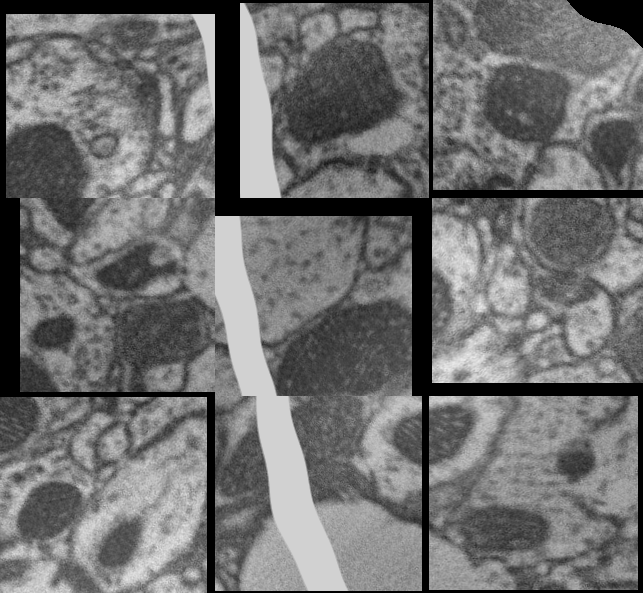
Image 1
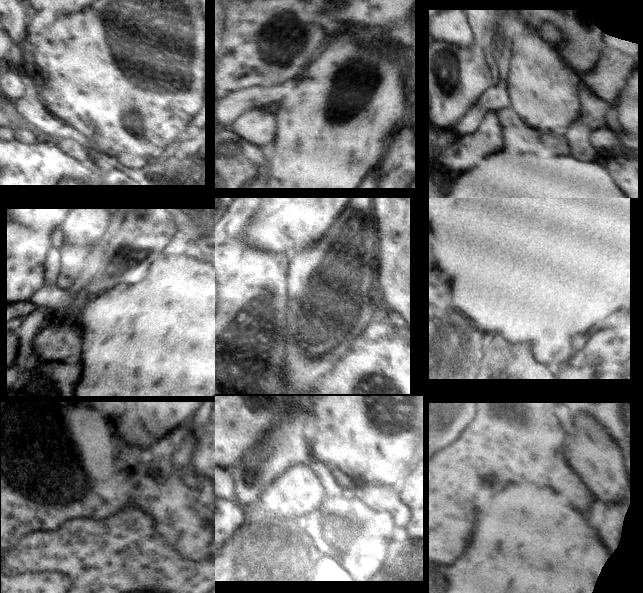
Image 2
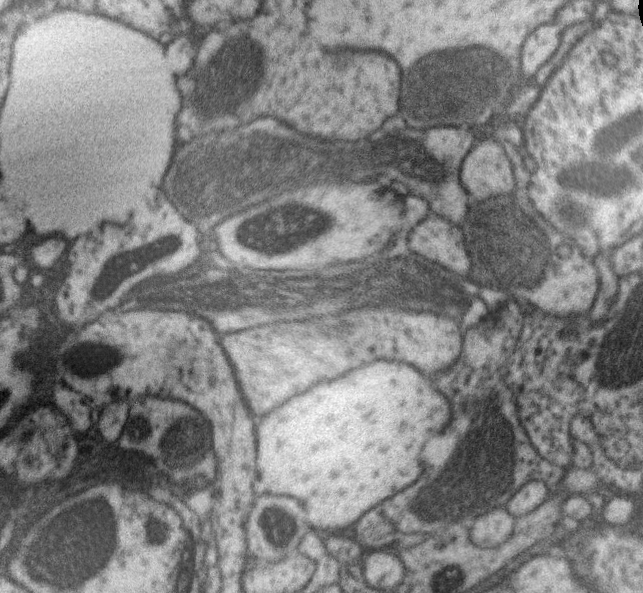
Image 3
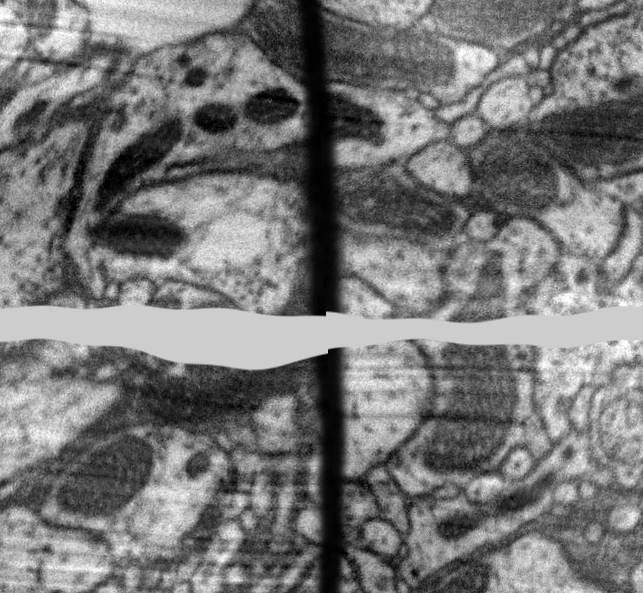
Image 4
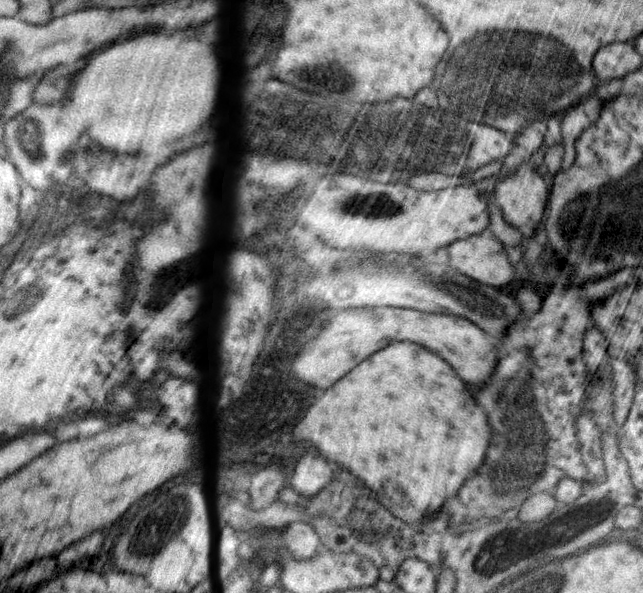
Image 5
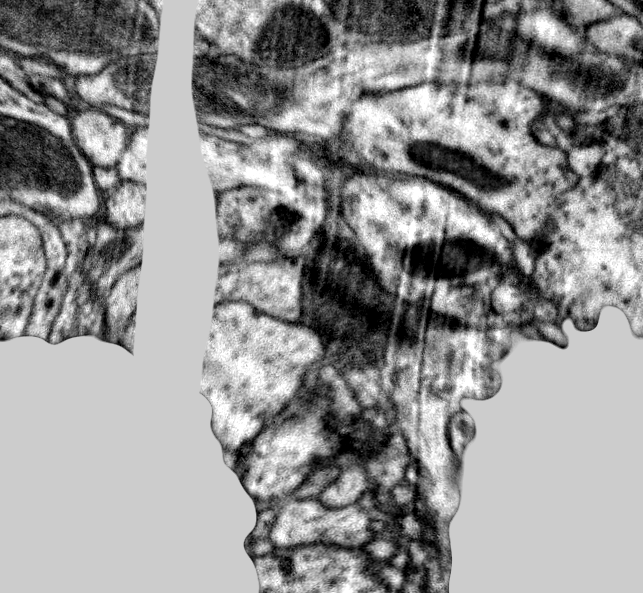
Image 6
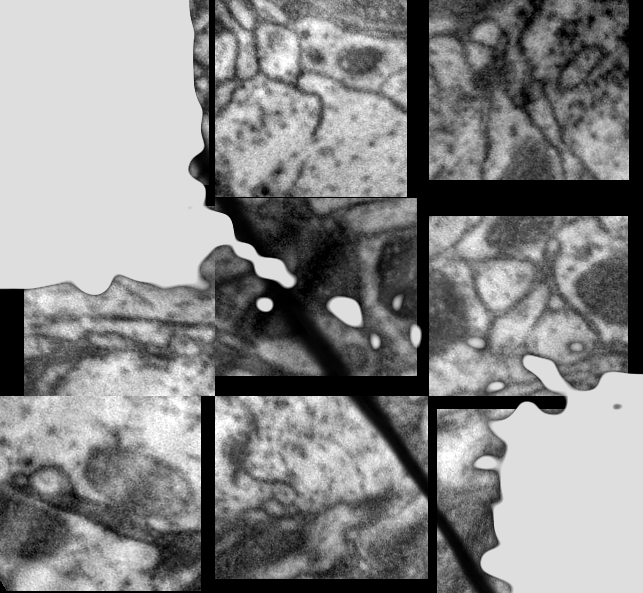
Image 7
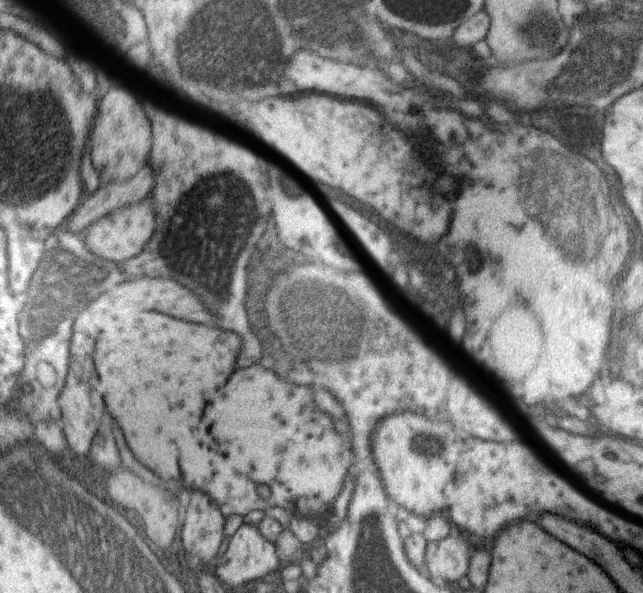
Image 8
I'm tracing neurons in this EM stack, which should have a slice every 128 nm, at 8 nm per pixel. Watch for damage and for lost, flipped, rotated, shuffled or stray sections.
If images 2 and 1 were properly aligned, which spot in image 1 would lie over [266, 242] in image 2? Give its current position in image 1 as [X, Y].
[223, 392]

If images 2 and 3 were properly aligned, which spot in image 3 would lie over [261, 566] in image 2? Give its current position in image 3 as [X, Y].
[513, 250]

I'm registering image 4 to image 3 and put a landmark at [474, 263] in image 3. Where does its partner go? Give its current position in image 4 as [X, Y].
[464, 181]

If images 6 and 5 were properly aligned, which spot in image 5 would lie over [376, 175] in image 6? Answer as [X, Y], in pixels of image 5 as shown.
[249, 235]

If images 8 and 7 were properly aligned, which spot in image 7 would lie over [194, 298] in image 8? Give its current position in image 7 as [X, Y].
[400, 211]

